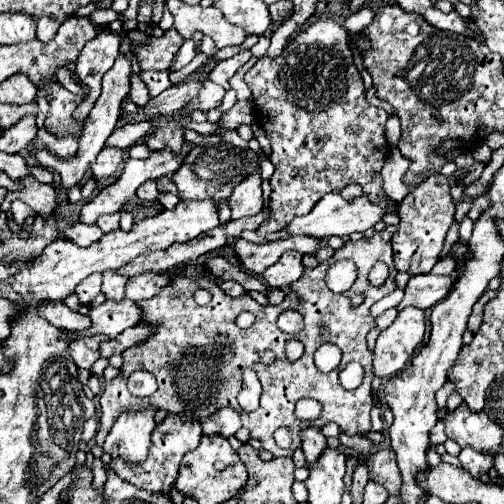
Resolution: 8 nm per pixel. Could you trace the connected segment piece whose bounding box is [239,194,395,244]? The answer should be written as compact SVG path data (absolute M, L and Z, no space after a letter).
M327 194L327 196L323 196L317 204L315 204L315 208L309 212L309 214L305 214L305 216L299 216L299 218L295 218L291 224L289 224L289 228L283 228L281 232L273 232L273 236L257 236L257 232L253 230L253 232L241 232L241 236L239 238L245 238L247 242L253 242L253 244L265 244L265 242L275 242L275 240L283 240L283 238L287 238L287 236L317 236L319 240L327 240L327 238L331 238L331 236L349 236L349 234L353 234L353 232L365 232L365 230L369 230L375 222L379 222L381 218L383 218L383 214L389 214L389 212L395 212L395 208L387 208L387 210L381 210L379 206L375 206L375 204L371 204L369 200L367 200L367 196L359 196L359 198L355 198L353 202L345 202L339 194Z

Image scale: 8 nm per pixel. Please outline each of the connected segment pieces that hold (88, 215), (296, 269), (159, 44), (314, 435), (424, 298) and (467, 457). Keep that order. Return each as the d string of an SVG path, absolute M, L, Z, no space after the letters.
M183 142L183 146L181 146L181 154L173 154L173 150L171 148L163 148L163 150L157 150L157 152L153 152L149 158L145 158L145 160L127 160L125 162L125 168L123 168L123 174L113 182L113 184L109 184L109 186L105 186L91 202L87 202L85 206L83 206L83 210L81 210L81 222L85 222L85 224L93 224L99 216L103 216L103 214L113 214L113 212L119 212L121 210L121 206L127 202L127 200L131 200L131 196L135 196L135 190L143 184L143 182L147 182L147 180L157 180L157 178L161 178L161 176L171 176L179 166L181 166L181 162L185 160L185 156L195 148L197 144L193 144L193 142Z
M295 250L285 252L273 266L269 266L263 272L263 278L269 286L273 288L283 288L283 286L291 286L293 282L297 282L303 276L303 264L301 264L301 254Z
M171 28L163 36L151 38L147 44L135 48L141 70L169 70L181 44L183 44L181 36L177 34L175 28Z
M305 428L301 430L301 450L307 458L307 464L313 466L317 462L317 458L321 456L321 452L327 448L327 438L323 436L323 432L319 428Z
M457 270L449 276L433 276L433 274L413 276L405 288L405 298L399 304L399 310L407 306L427 308L427 310L433 308L449 294L449 290L453 288L453 280L457 280Z
M463 448L459 454L459 462L473 478L479 478L493 468L493 456L489 456L489 452L477 452L473 448Z

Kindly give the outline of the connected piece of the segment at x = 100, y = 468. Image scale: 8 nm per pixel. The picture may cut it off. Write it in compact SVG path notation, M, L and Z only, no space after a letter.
M95 458L95 460L93 460L93 484L95 484L95 486L103 486L105 480L107 480L107 476L105 476L105 466L103 466L103 462L101 462L99 458Z

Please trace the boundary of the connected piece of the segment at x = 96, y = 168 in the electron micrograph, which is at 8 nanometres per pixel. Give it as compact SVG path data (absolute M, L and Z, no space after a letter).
M105 146L105 148L99 152L95 164L91 166L93 176L97 176L97 178L109 178L111 174L115 174L115 172L119 170L119 166L123 164L123 158L125 158L125 152L123 152L123 150Z

